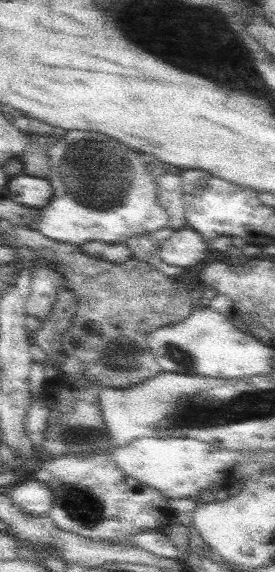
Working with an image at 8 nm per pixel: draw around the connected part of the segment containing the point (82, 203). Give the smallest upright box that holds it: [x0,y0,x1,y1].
[36,130,169,246]

